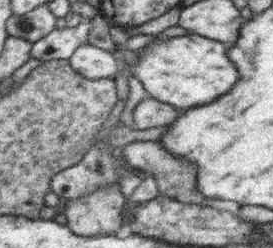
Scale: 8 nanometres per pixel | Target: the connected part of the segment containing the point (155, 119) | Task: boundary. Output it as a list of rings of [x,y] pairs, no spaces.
[[[145,96],[133,108],[132,121],[134,130],[144,130],[161,125],[169,125],[180,113],[171,105]]]

